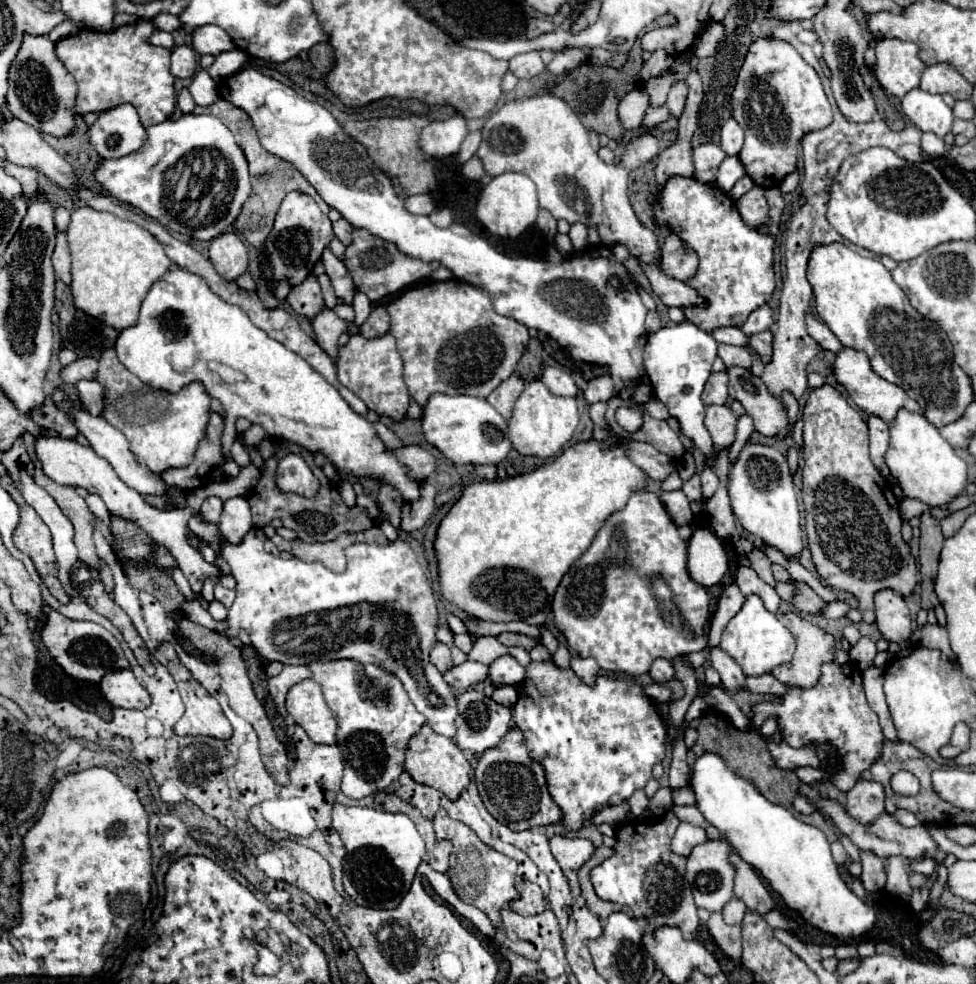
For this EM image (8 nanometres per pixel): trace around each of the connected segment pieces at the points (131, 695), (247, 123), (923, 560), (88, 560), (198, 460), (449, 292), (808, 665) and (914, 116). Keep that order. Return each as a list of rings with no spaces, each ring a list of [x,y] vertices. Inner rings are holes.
[[[130,669],[112,671],[104,675],[104,679],[100,681],[100,689],[114,707],[146,709],[152,703],[152,699],[148,697],[148,691],[136,681]]]
[[[220,99],[218,103],[214,103],[214,105],[210,105],[210,107],[196,107],[194,113],[208,113],[208,115],[214,115],[214,117],[218,117],[220,121],[224,121],[224,125],[228,125],[228,129],[232,129],[232,133],[234,133],[234,137],[236,137],[236,143],[240,145],[240,149],[242,149],[244,155],[246,155],[246,161],[248,161],[248,167],[250,167],[250,181],[252,181],[254,185],[252,185],[252,193],[250,193],[248,201],[242,205],[242,213],[240,213],[238,219],[236,219],[236,229],[238,229],[238,231],[248,239],[248,243],[252,243],[258,251],[262,251],[262,253],[268,255],[268,251],[266,251],[266,237],[268,237],[268,233],[272,231],[274,217],[276,217],[276,211],[278,211],[282,199],[284,199],[290,191],[304,191],[304,193],[309,194],[315,199],[315,202],[318,203],[322,211],[328,211],[328,209],[330,209],[320,195],[318,195],[314,187],[302,177],[302,173],[300,173],[292,163],[288,163],[288,161],[280,159],[280,157],[268,153],[268,151],[260,145],[258,135],[256,135],[256,129],[254,129],[254,125],[252,125],[250,117],[248,117],[242,109],[234,107],[234,105],[232,105],[230,101],[226,101],[226,99]]]
[[[928,511],[920,515],[920,575],[922,575],[922,607],[924,609],[934,609],[938,605],[938,599],[934,595],[934,583],[932,579],[936,577],[936,569],[938,569],[938,559],[940,559],[940,551],[944,545],[944,535],[942,535],[942,527],[940,521],[930,515]]]
[[[24,433],[22,435],[22,439],[24,439],[24,445],[26,445],[26,451],[28,451],[28,455],[30,455],[30,459],[32,459],[32,463],[34,463],[34,481],[60,505],[60,509],[62,509],[62,513],[72,521],[72,525],[74,525],[74,543],[76,543],[76,549],[78,549],[78,559],[80,561],[84,561],[88,567],[92,567],[92,569],[96,569],[98,573],[100,573],[100,577],[102,577],[102,583],[104,583],[104,587],[106,587],[106,591],[108,593],[112,593],[114,591],[114,581],[112,581],[112,573],[110,573],[110,569],[108,569],[108,565],[102,561],[102,559],[98,559],[98,555],[96,555],[96,551],[94,551],[94,543],[92,543],[92,531],[94,531],[94,515],[92,515],[92,511],[88,509],[88,505],[86,505],[86,501],[82,499],[82,497],[78,497],[76,495],[76,491],[74,491],[74,487],[66,487],[66,485],[58,485],[56,481],[52,481],[52,479],[48,479],[44,473],[42,473],[42,469],[40,469],[40,461],[34,457],[34,437],[30,435],[30,433]]]
[[[210,413],[206,437],[200,441],[192,463],[182,469],[168,469],[160,477],[164,477],[164,481],[168,481],[172,489],[184,489],[186,493],[204,487],[206,481],[210,479],[212,469],[224,461],[220,447],[222,427],[224,427],[222,417],[218,413]]]
[[[460,279],[432,281],[406,291],[388,305],[390,333],[404,359],[404,381],[410,397],[426,405],[432,393],[474,395],[486,399],[506,381],[528,345],[528,329],[492,309],[490,297]]]
[[[786,613],[786,615],[780,615],[778,619],[794,635],[794,639],[796,639],[796,653],[794,653],[794,657],[792,657],[792,661],[788,665],[776,667],[772,671],[772,675],[780,683],[784,683],[788,687],[814,687],[818,683],[818,679],[820,679],[820,667],[822,667],[822,663],[834,661],[834,651],[836,651],[834,637],[830,633],[822,631],[820,627],[808,623],[806,619],[798,617],[796,613]]]
[[[912,89],[902,99],[902,111],[918,129],[932,131],[938,137],[944,137],[952,129],[952,109],[942,101],[942,95]]]

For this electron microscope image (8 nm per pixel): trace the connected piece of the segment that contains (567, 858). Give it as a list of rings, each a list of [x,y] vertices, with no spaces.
[[[554,835],[550,839],[550,849],[552,855],[556,857],[560,869],[564,871],[572,893],[580,895],[580,885],[578,885],[578,869],[592,857],[594,847],[588,839],[570,839],[570,837],[560,837]]]

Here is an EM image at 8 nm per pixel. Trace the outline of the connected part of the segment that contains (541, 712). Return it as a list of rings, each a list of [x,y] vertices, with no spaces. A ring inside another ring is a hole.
[[[552,659],[550,661],[530,661],[528,667],[526,667],[526,679],[522,683],[522,691],[518,695],[518,703],[514,705],[512,709],[512,717],[514,717],[514,723],[516,727],[524,733],[524,739],[526,739],[526,747],[528,747],[528,755],[544,765],[544,771],[546,771],[546,781],[548,781],[548,791],[552,795],[552,799],[556,801],[556,805],[560,807],[562,811],[562,823],[568,831],[578,831],[584,823],[588,823],[596,813],[600,813],[600,809],[606,809],[608,805],[620,805],[622,801],[628,801],[632,797],[634,791],[638,789],[644,789],[644,785],[652,779],[652,767],[656,763],[662,763],[664,759],[664,753],[666,753],[666,723],[658,711],[658,705],[654,699],[650,699],[646,693],[644,693],[644,687],[638,685],[636,681],[632,679],[624,679],[624,677],[608,677],[608,675],[598,675],[594,685],[586,685],[572,669],[560,669]]]

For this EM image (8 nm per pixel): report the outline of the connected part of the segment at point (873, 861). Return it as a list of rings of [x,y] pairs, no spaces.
[[[862,851],[860,853],[860,859],[862,859],[862,875],[860,875],[860,881],[862,881],[864,889],[868,893],[882,891],[884,885],[886,885],[886,871],[884,871],[882,859],[876,857],[874,853],[868,853],[868,851]]]

